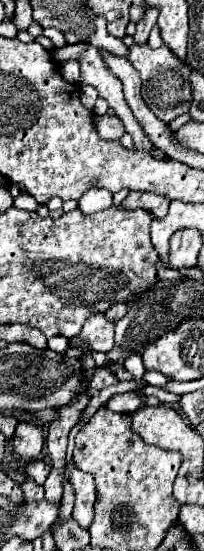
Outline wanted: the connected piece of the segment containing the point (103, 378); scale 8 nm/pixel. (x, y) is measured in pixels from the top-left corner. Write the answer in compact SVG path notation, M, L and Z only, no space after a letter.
M96 368L96 376L92 378L92 388L88 388L90 396L96 396L100 390L118 384L118 378L108 368Z

